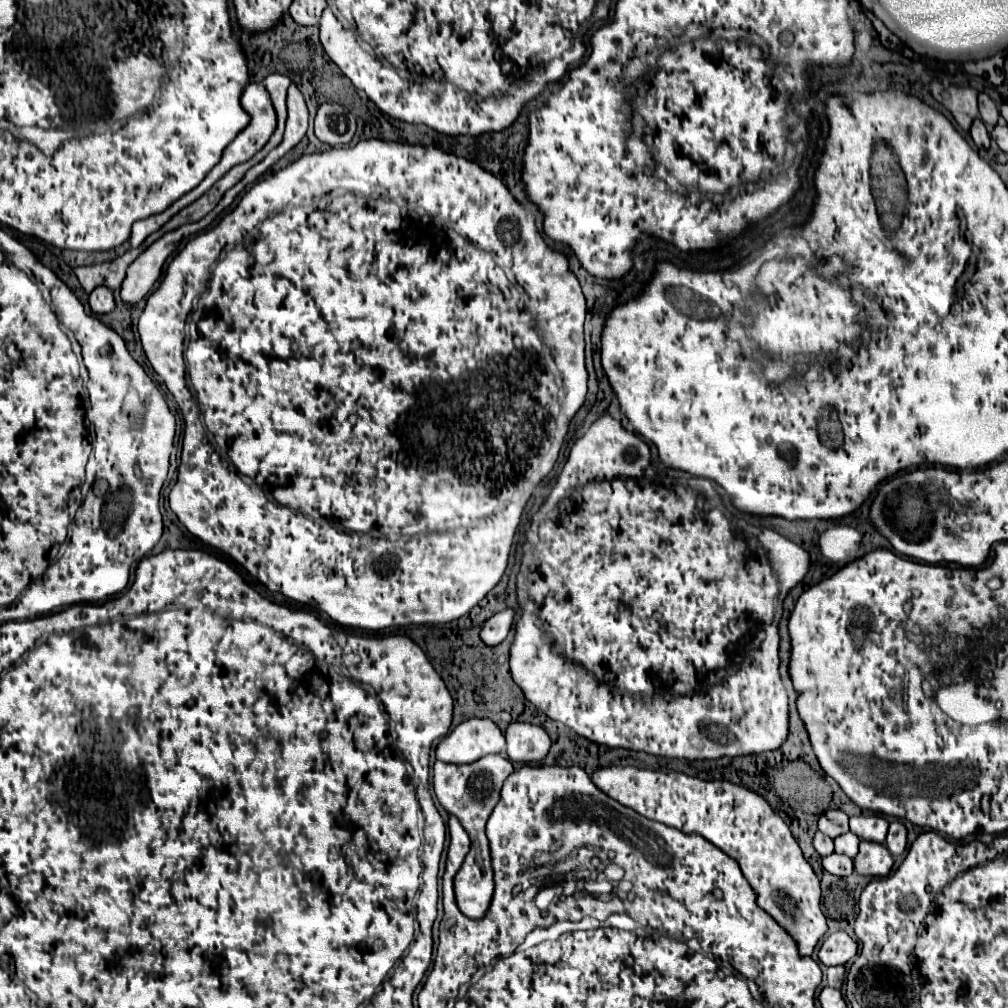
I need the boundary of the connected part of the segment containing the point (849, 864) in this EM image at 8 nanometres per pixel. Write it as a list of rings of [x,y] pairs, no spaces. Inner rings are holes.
[[[830,854],[822,860],[822,866],[830,872],[830,874],[836,874],[836,876],[850,876],[854,872],[854,862],[852,858],[844,856],[844,854]]]

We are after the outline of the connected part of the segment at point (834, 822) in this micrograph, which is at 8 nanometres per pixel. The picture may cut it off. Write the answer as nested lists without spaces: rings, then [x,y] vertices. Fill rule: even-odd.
[[[826,810],[818,820],[818,830],[830,838],[848,832],[848,816],[842,810]]]

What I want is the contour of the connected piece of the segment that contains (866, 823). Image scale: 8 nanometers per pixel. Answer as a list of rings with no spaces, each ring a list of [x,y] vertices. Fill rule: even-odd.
[[[852,816],[850,830],[860,840],[870,840],[882,844],[888,832],[888,820],[884,816]]]

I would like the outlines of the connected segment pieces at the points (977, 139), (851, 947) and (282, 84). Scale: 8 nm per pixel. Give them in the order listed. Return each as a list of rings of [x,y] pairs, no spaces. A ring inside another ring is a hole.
[[[980,118],[974,120],[974,124],[970,128],[970,136],[972,136],[972,140],[974,140],[974,144],[978,148],[990,148],[990,136],[988,136],[986,126],[984,126],[984,122]]]
[[[834,932],[820,946],[818,958],[824,966],[838,966],[852,960],[856,952],[858,952],[856,940],[852,940],[846,932]]]
[[[270,74],[270,76],[266,76],[266,78],[262,80],[262,84],[264,84],[266,92],[270,94],[272,106],[274,106],[276,116],[278,116],[278,126],[276,126],[276,132],[274,132],[274,136],[270,138],[270,142],[268,142],[258,154],[254,154],[248,162],[240,164],[240,176],[244,176],[246,170],[250,170],[252,166],[256,166],[260,160],[264,160],[264,156],[282,140],[282,134],[284,134],[284,124],[286,124],[286,90],[288,90],[288,86],[290,86],[292,82],[290,82],[290,78],[284,76],[284,74]]]

